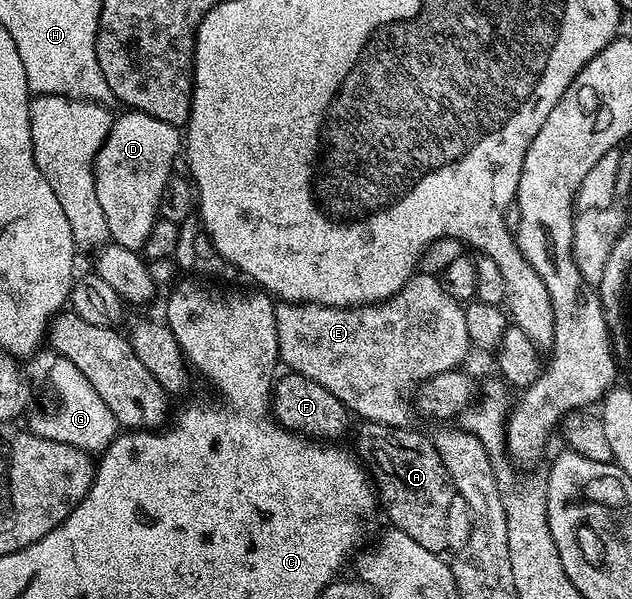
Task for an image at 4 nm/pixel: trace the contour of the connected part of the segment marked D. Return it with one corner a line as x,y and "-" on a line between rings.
132,110
122,113
114,119
112,130
93,160
93,177
103,218
107,218
109,240
137,252
148,245
151,230
159,219
163,186
174,175
173,159
178,159
182,151
183,132
167,122
159,122
159,118
151,118
151,114

